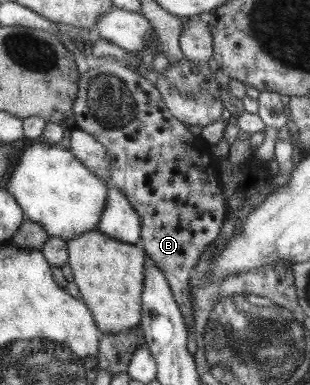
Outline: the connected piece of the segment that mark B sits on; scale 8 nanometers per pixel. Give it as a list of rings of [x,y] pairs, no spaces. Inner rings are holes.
[[[114,59],[81,74],[74,116],[74,127],[91,134],[107,150],[111,161],[108,184],[125,194],[139,214],[139,245],[163,271],[190,337],[190,276],[204,249],[222,231],[227,213],[226,198],[218,187],[217,163],[210,157],[198,157],[200,141],[167,109],[153,78],[143,77]]]

